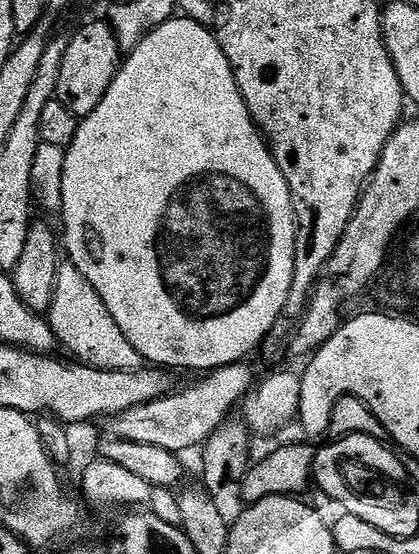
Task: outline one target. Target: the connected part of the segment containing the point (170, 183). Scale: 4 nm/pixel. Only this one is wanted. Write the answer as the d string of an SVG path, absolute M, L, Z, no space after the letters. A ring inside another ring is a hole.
M173 19L162 23L162 27L158 27L150 35L146 35L146 39L142 39L142 43L138 43L138 47L123 58L121 67L116 72L114 83L110 83L110 91L106 91L102 103L98 103L98 107L94 107L92 114L81 120L72 144L68 146L63 157L64 174L60 177L60 205L64 208L62 245L66 250L67 260L74 267L78 267L78 271L82 271L82 275L90 283L90 287L94 287L94 291L98 291L102 303L106 303L106 311L110 311L110 315L114 315L114 323L118 323L118 327L122 327L122 335L126 335L129 343L144 356L145 362L156 367L163 367L168 371L173 371L172 369L204 369L200 371L211 371L220 369L223 365L232 365L235 361L244 361L248 359L248 356L255 349L257 352L263 346L264 340L268 337L268 332L282 315L282 307L286 307L286 299L290 295L290 287L294 283L296 212L292 209L292 196L290 195L290 187L286 183L286 175L282 175L272 150L268 147L268 142L264 140L260 130L253 123L250 111L238 91L238 83L234 79L232 65L222 51L217 34L209 26L199 25L187 19Z

